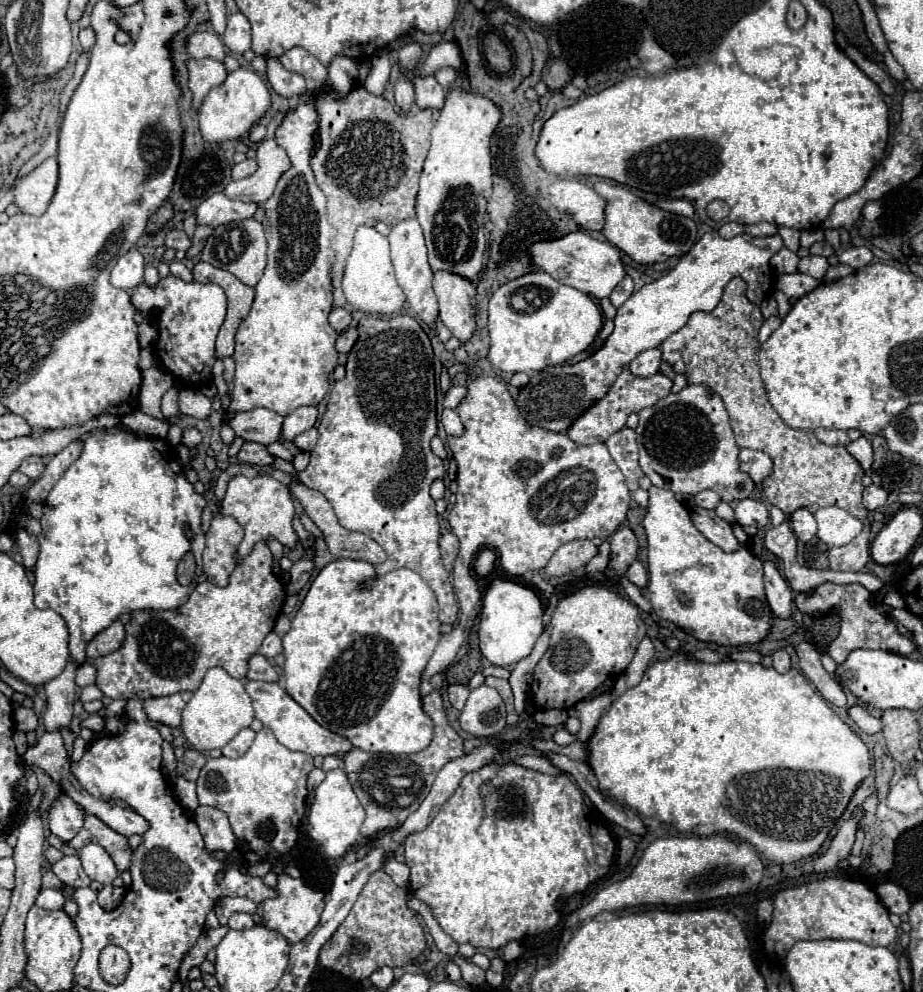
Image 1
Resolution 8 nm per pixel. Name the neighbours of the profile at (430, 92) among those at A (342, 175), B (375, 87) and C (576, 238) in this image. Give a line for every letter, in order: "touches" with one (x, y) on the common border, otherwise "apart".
A: touches (431, 108)
B: apart
C: apart

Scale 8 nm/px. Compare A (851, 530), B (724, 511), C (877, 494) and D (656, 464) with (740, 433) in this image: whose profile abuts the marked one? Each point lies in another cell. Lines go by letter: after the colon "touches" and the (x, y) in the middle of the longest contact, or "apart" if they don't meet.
A: touches (850, 515)
B: apart
C: touches (862, 502)
D: touches (724, 407)

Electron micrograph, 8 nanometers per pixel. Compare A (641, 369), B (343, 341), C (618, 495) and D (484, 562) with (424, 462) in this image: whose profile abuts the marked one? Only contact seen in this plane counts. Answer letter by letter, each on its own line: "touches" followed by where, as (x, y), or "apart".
A: apart
B: touches (355, 342)
C: touches (456, 598)
D: apart

